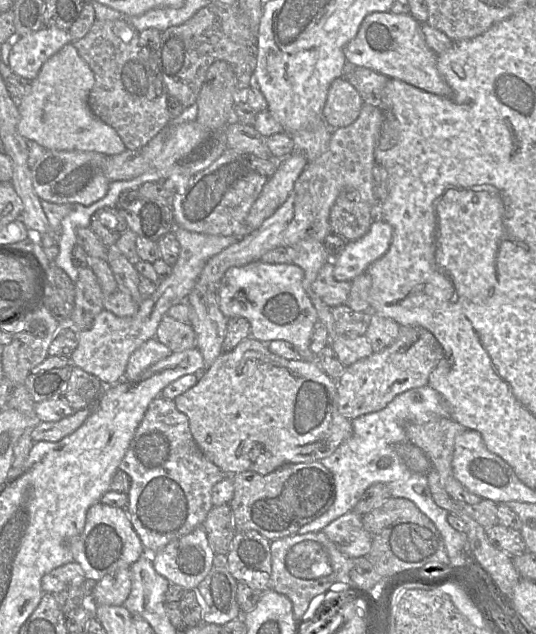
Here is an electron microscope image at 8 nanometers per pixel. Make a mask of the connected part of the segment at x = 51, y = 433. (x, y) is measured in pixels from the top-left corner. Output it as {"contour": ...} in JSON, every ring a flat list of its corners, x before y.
{"contour":[[88,407,75,411,72,415,57,422,39,422,31,432,31,439,33,442,58,442,76,431,88,418,91,411,92,407]]}

